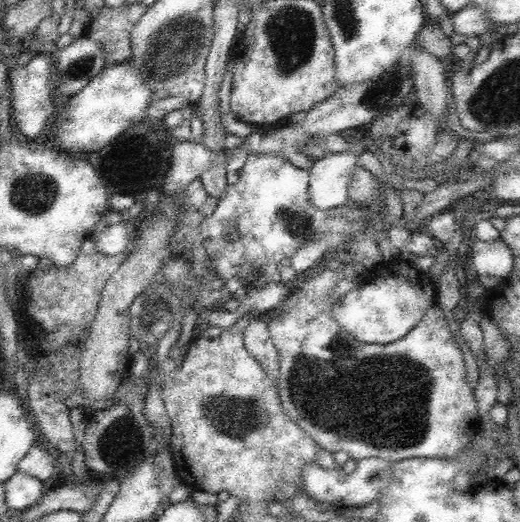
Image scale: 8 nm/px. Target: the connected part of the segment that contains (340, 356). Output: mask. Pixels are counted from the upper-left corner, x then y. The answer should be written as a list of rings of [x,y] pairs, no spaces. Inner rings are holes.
[[[374,216],[372,221],[366,221],[366,229],[348,239],[348,261],[340,263],[335,270],[326,267],[319,271],[316,277],[305,281],[296,305],[267,323],[270,340],[279,355],[280,375],[276,381],[279,399],[288,418],[298,424],[306,435],[311,436],[318,447],[330,453],[345,451],[350,459],[357,462],[369,457],[380,457],[391,464],[410,458],[462,458],[462,467],[452,479],[452,488],[458,492],[466,492],[473,485],[474,472],[466,466],[463,457],[474,435],[480,431],[482,420],[478,413],[474,389],[468,382],[465,357],[454,340],[455,334],[450,332],[442,308],[435,304],[430,306],[426,315],[404,338],[386,345],[359,342],[354,336],[341,330],[330,314],[332,304],[328,302],[328,297],[335,284],[344,278],[358,278],[354,264],[362,263],[370,268],[383,263],[375,236],[374,225],[378,217]]]

